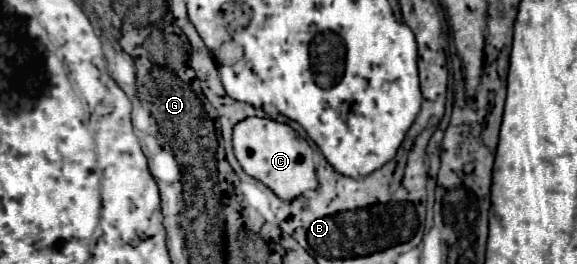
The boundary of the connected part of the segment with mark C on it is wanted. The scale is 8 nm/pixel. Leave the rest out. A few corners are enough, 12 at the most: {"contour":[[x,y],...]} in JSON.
{"contour":[[272,118],[236,122],[244,172],[282,200],[310,196],[312,148]]}

